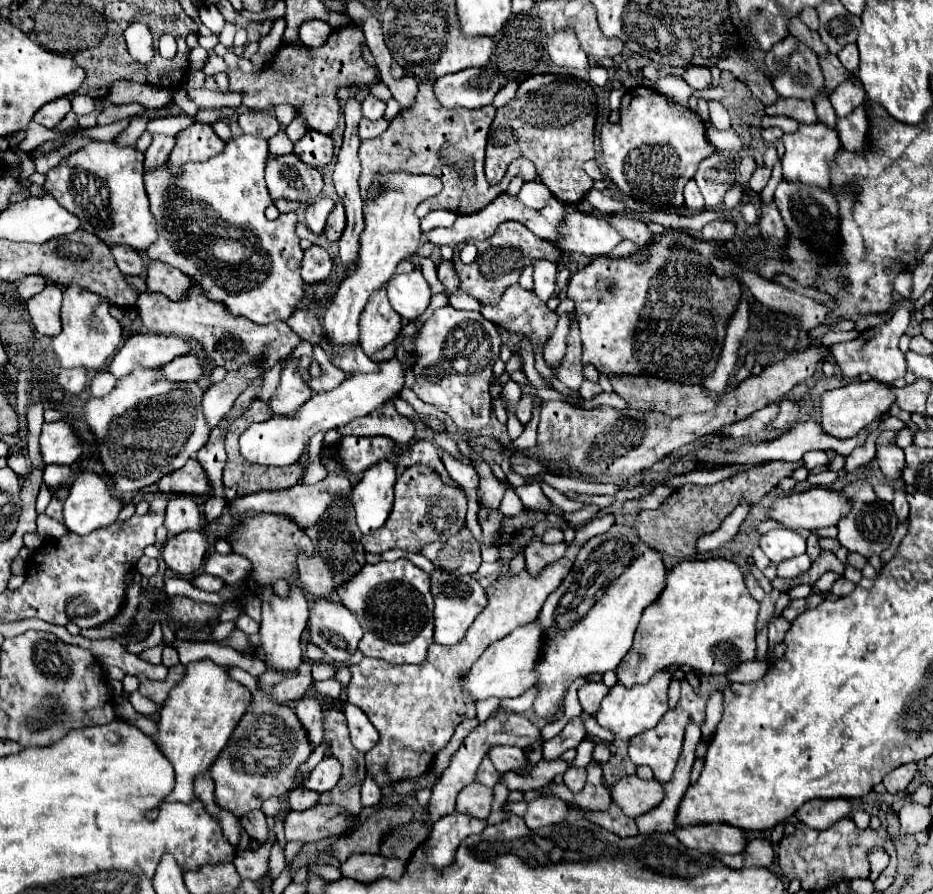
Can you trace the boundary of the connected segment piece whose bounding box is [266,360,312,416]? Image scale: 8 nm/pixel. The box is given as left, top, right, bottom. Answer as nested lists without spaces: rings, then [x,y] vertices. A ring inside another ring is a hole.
[[[292,360],[282,372],[280,384],[266,404],[274,416],[284,416],[288,412],[296,412],[310,396],[312,396],[312,390],[302,380],[302,376],[296,374],[296,362]]]

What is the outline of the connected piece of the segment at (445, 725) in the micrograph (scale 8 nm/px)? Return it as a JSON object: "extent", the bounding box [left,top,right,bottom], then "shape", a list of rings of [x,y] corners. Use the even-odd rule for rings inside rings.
{"extent":[348,558,572,788],"shape":[[[560,558],[552,564],[548,564],[538,576],[532,576],[526,568],[520,574],[510,574],[510,572],[500,574],[498,578],[492,580],[490,588],[486,590],[488,606],[484,608],[484,612],[478,614],[474,624],[468,628],[466,636],[454,646],[432,644],[428,648],[426,660],[420,664],[390,664],[390,662],[380,660],[380,658],[362,658],[360,664],[350,666],[352,680],[348,684],[348,702],[358,706],[370,718],[374,728],[380,732],[378,744],[366,752],[366,770],[368,770],[368,774],[374,776],[374,780],[378,782],[380,788],[402,782],[406,778],[414,780],[414,778],[422,776],[424,772],[428,772],[432,762],[434,762],[434,756],[454,736],[456,726],[468,718],[476,718],[474,702],[468,698],[460,698],[460,694],[456,694],[456,680],[460,678],[460,674],[464,670],[468,670],[468,666],[472,666],[472,662],[476,662],[476,658],[480,658],[480,654],[492,642],[502,640],[504,636],[508,636],[518,626],[526,626],[526,624],[534,622],[538,618],[546,598],[562,584],[562,580],[568,576],[570,570],[572,570],[572,562],[566,558]]]}

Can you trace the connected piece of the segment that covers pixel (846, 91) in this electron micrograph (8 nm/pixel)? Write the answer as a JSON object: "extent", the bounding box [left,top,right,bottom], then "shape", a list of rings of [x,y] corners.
{"extent":[830,80,866,118],"shape":[[[848,80],[848,82],[842,82],[832,94],[830,94],[830,102],[832,102],[832,106],[834,106],[834,110],[836,110],[836,114],[840,116],[840,118],[846,118],[850,112],[854,112],[854,108],[856,106],[860,106],[860,102],[864,102],[866,100],[866,92],[862,90],[862,86],[860,86],[860,82],[852,82],[852,80]]]}

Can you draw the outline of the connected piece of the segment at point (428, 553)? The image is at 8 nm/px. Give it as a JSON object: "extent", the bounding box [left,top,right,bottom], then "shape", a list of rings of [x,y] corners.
{"extent":[422,526,480,576],"shape":[[[466,526],[448,542],[432,542],[422,552],[440,572],[456,576],[474,574],[480,568],[480,544]]]}

